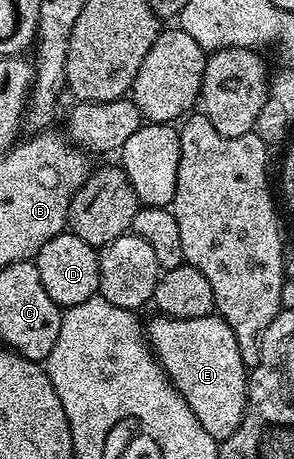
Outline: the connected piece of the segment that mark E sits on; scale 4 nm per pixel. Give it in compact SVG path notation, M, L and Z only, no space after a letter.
M217 315L197 317L196 319L176 319L175 317L155 316L155 321L148 325L148 344L158 358L162 369L170 377L170 382L178 388L178 394L192 407L192 415L200 419L204 431L212 435L215 441L227 441L236 427L240 427L244 407L246 406L246 379L248 370L244 359L240 359L240 347L232 327Z

